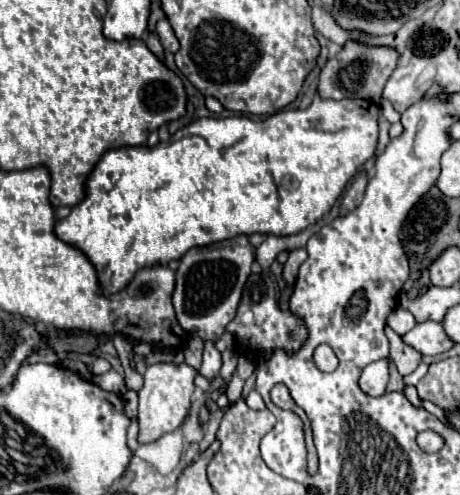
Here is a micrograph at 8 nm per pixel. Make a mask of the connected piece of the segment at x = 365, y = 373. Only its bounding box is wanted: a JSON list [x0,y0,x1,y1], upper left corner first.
[360,360,388,396]

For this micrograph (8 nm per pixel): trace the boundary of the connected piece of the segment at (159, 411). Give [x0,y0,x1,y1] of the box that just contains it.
[138,362,196,444]

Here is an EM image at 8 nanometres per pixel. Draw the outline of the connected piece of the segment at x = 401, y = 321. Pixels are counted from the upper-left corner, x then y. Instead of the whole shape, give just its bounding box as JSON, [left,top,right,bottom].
[386,308,416,334]

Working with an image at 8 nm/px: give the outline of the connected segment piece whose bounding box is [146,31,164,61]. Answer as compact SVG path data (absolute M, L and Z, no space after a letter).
M148 32L146 41L149 49L162 61L164 61L164 49L161 45L158 35L156 32Z

